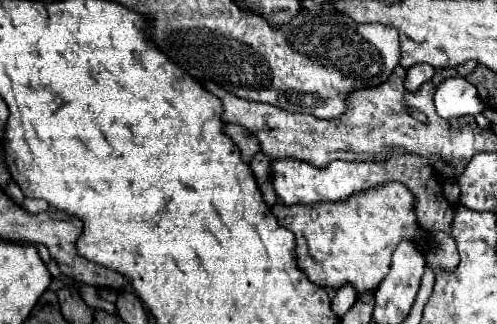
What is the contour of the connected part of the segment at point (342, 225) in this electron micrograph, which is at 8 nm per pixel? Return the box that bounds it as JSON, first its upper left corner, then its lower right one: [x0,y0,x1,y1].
[273,182,415,292]

